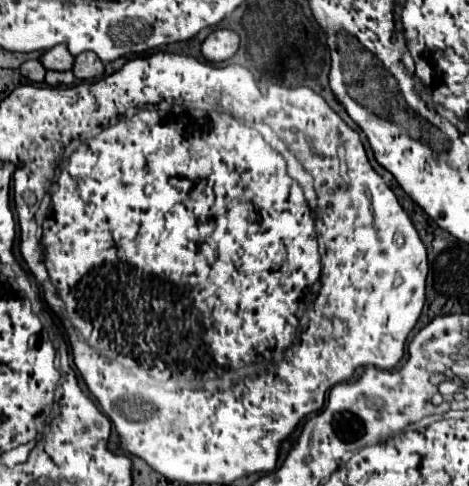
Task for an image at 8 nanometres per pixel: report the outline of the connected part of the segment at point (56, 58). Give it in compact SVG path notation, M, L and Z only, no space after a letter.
M61 44L61 46L57 46L57 48L47 50L47 52L41 56L41 62L43 62L43 66L45 66L47 70L59 70L59 72L63 72L63 70L71 70L71 68L73 68L75 58L69 56L69 52L65 52L65 46Z

